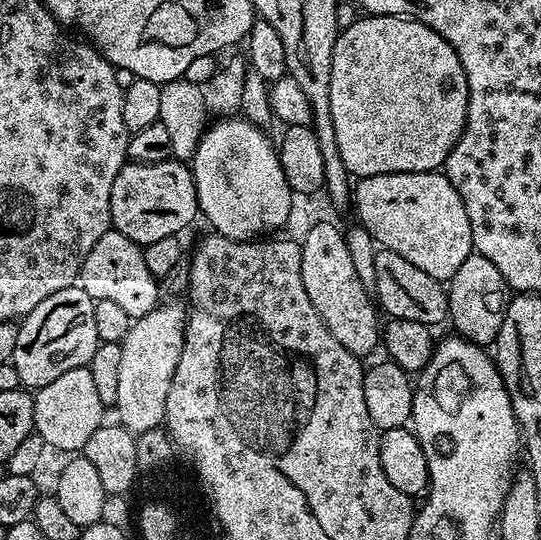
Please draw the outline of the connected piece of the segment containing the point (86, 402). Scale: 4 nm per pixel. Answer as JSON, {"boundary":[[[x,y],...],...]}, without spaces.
{"boundary":[[[85,366],[73,368],[73,372],[64,372],[57,376],[53,384],[38,387],[33,394],[34,433],[56,448],[82,451],[83,445],[99,426],[104,425],[105,408],[97,397],[97,388],[93,376]]]}

